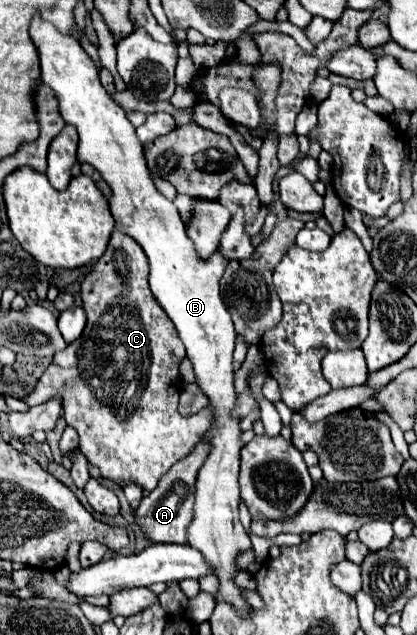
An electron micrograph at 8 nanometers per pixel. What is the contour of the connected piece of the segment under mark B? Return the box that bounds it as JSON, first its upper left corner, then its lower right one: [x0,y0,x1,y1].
[30,16,254,618]

